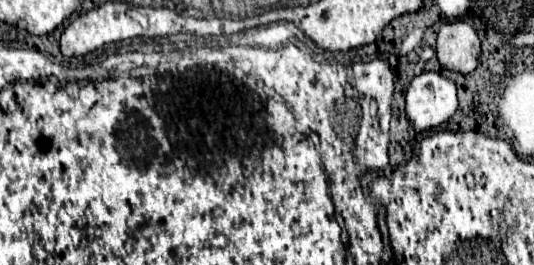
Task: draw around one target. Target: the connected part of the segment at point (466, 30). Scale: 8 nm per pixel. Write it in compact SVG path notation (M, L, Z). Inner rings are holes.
M466 22L444 24L438 32L436 56L442 68L470 74L478 66L480 56L480 40L474 28Z

